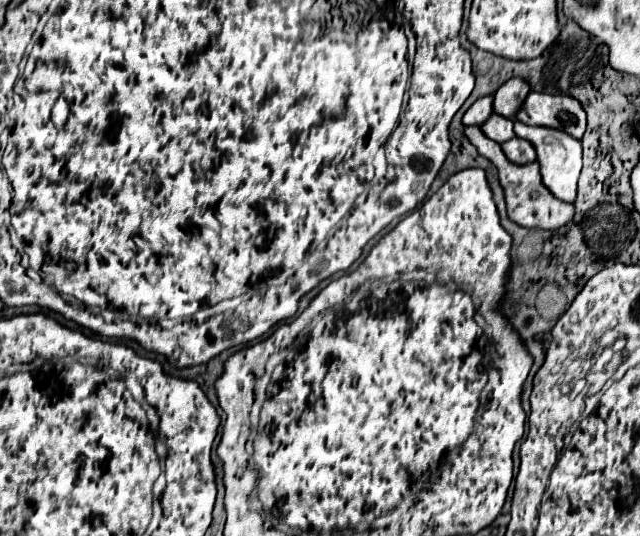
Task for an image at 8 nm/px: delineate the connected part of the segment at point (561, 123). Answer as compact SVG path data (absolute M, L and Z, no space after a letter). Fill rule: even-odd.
M529 93L515 119L525 125L543 125L551 129L561 129L575 139L581 139L587 127L581 103L575 97L567 95Z

